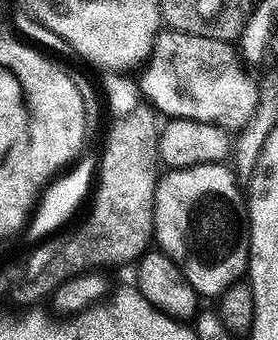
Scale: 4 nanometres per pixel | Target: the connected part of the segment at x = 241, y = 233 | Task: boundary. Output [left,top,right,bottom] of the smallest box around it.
[153,163,249,297]

